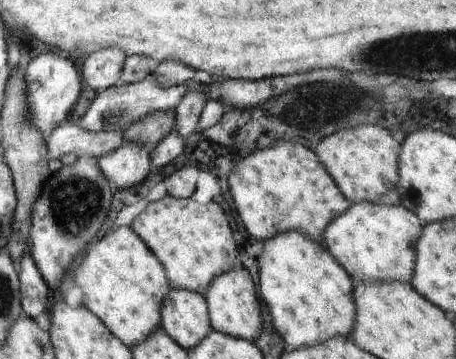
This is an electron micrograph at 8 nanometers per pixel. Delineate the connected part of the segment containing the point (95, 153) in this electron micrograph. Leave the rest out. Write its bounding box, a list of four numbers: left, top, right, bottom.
[46,122,125,159]

